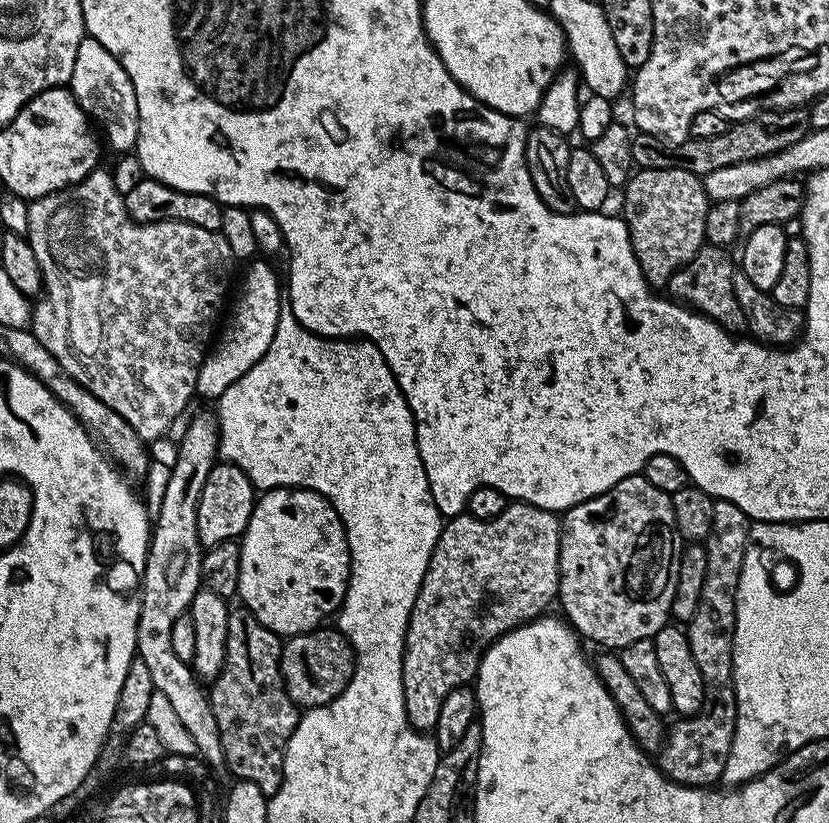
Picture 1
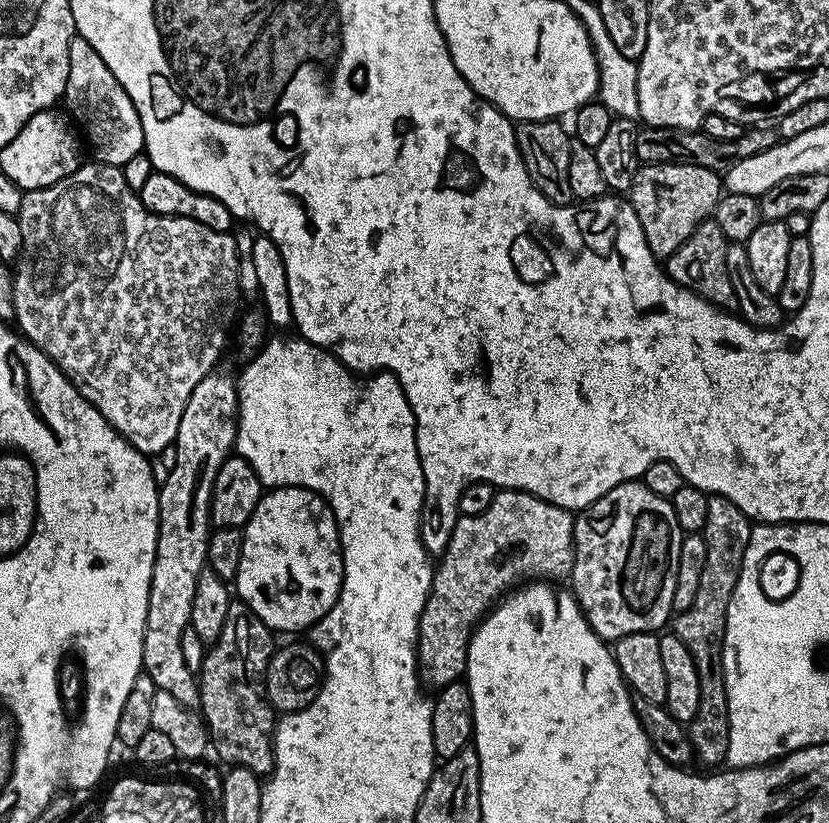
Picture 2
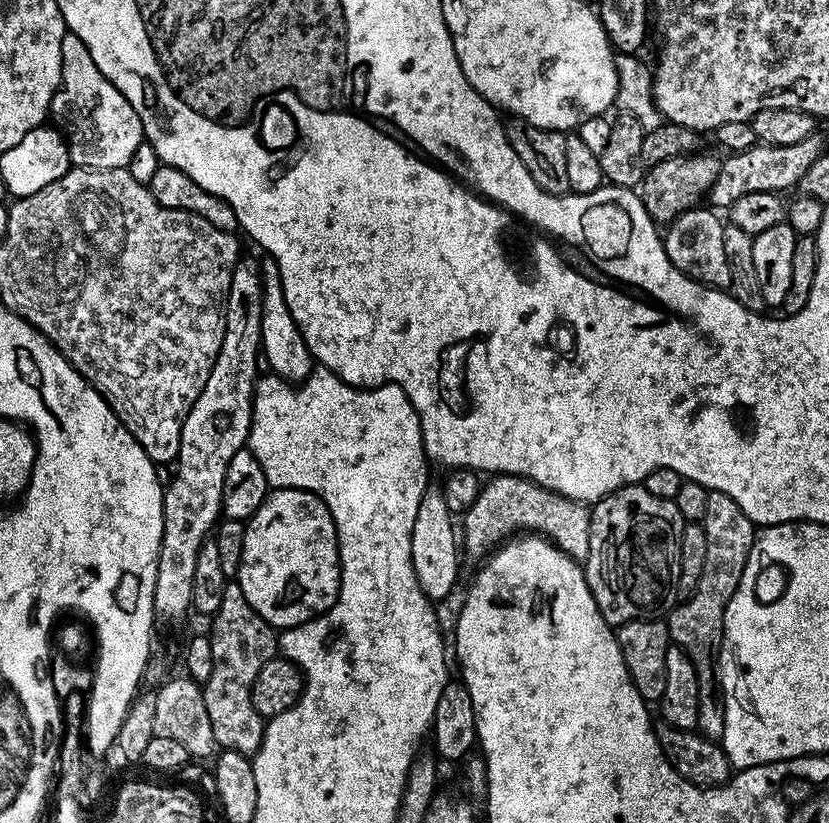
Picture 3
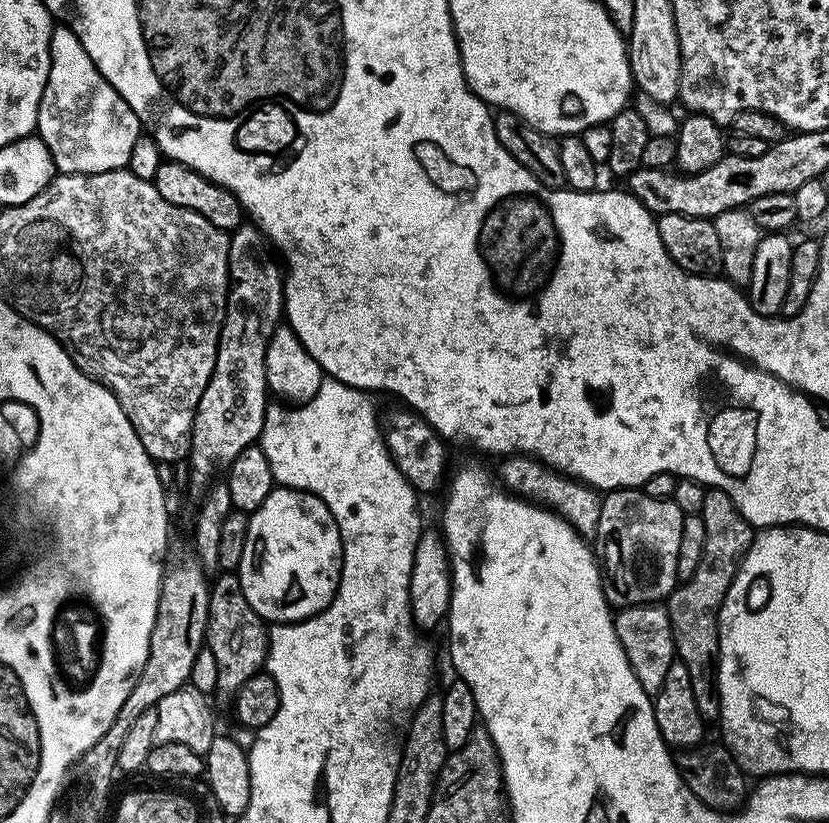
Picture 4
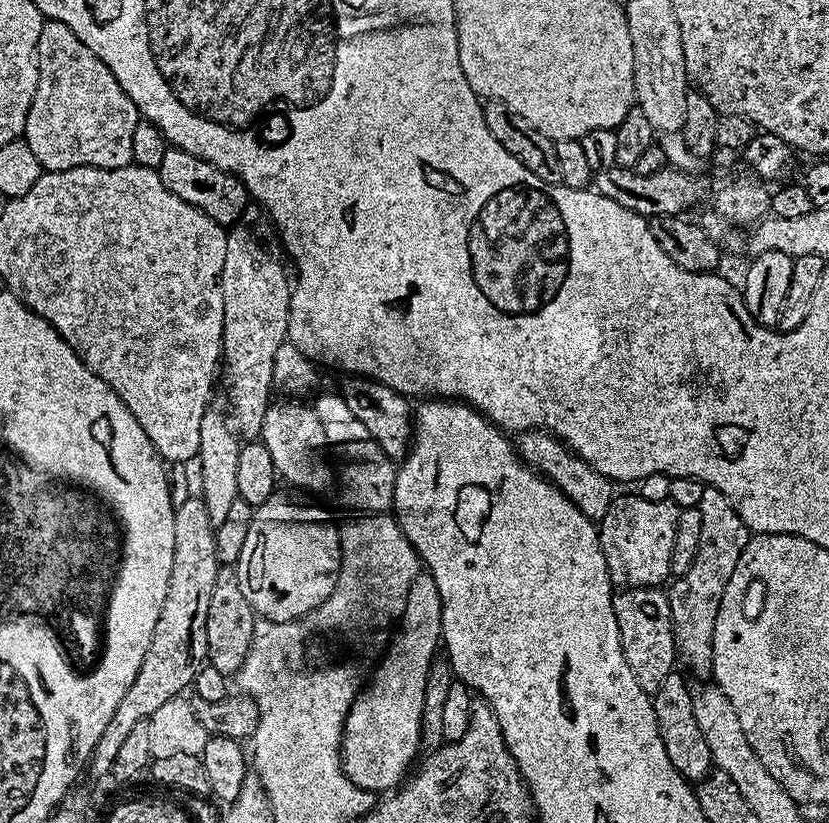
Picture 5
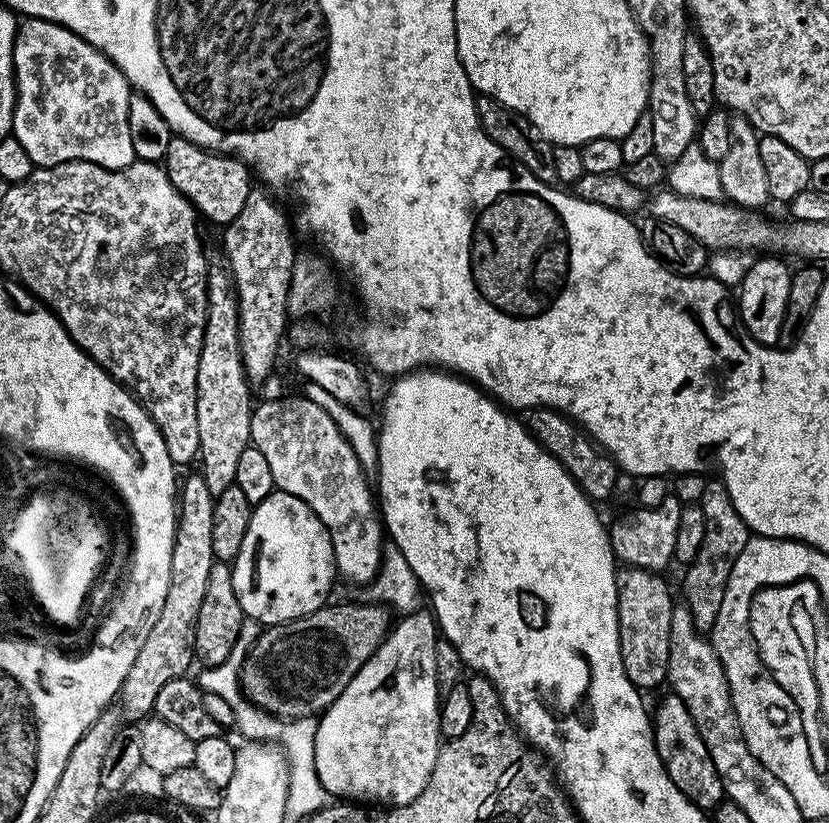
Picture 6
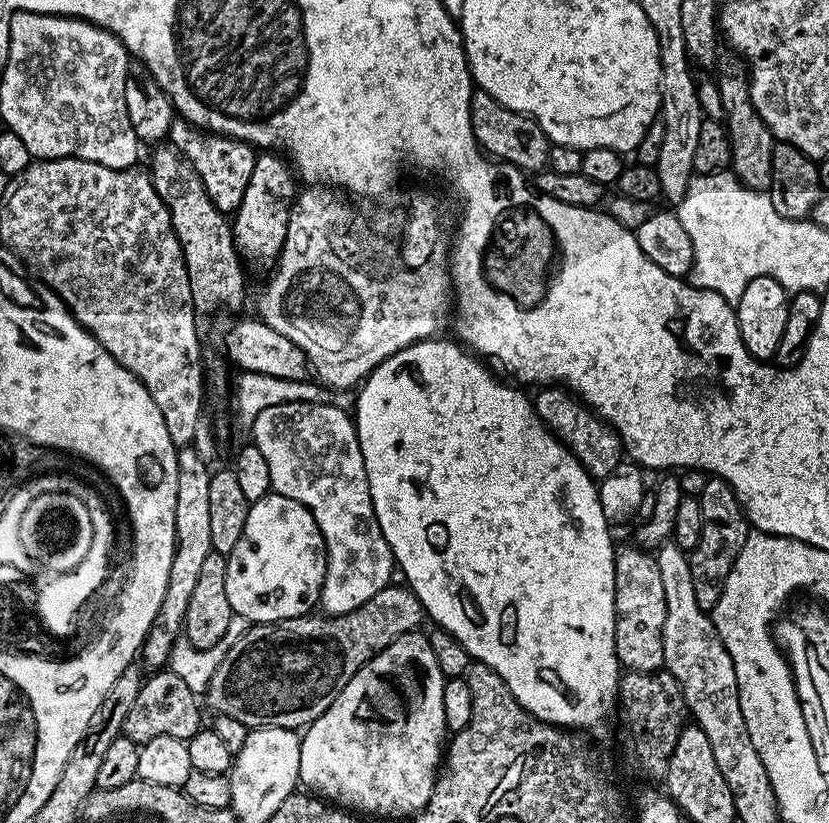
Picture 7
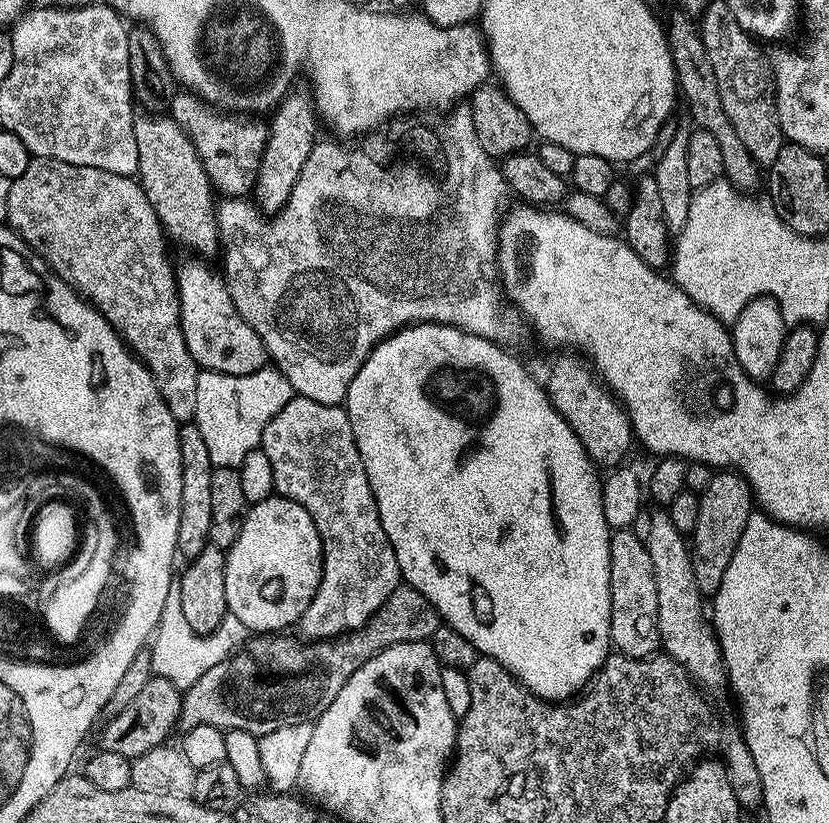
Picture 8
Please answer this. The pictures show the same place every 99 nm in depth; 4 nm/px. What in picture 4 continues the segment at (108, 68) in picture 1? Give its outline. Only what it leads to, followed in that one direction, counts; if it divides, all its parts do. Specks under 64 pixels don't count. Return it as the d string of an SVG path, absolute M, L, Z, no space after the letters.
M56 26L50 38L50 74L38 106L35 135L46 142L57 173L94 174L127 169L130 150L142 135L140 119L94 66L90 54L68 28Z

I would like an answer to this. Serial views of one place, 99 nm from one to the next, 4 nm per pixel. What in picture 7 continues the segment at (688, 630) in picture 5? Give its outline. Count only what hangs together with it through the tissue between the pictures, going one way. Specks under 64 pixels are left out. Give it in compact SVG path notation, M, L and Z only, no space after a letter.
M710 478L706 482L706 490L702 490L698 499L702 510L702 538L698 546L694 546L694 550L688 553L688 561L690 575L694 578L694 595L698 606L702 606L704 612L711 613L718 598L722 598L726 578L730 570L734 570L734 562L738 562L738 554L742 554L742 546L746 546L750 525L734 490L724 480Z

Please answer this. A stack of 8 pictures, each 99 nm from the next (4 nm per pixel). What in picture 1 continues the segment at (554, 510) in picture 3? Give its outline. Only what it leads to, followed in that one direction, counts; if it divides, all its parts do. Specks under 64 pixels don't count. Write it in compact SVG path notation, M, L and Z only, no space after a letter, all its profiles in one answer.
M519 502L509 503L507 508L489 520L479 520L467 514L451 517L440 531L438 542L434 546L434 554L428 563L426 574L422 578L422 586L418 590L418 598L412 607L408 633L404 639L404 669L402 670L402 682L404 683L404 701L406 702L406 718L411 722L417 732L431 733L438 722L438 713L442 711L442 701L450 690L469 683L475 677L476 667L480 664L480 658L485 648L504 636L512 628L520 624L526 624L538 616L545 615L548 608L560 594L560 522L561 517L555 512L547 512L533 504Z

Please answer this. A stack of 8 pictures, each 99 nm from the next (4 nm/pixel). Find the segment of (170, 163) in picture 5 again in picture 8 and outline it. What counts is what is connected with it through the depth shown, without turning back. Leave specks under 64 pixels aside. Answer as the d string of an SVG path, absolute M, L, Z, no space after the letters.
M187 90L177 91L176 95L172 97L170 115L174 122L178 122L178 126L182 126L186 138L190 138L190 142L206 170L208 181L212 183L213 189L221 197L244 198L255 189L258 166L262 162L262 150L266 150L266 138L268 137L268 126L263 119L252 114L225 112Z

